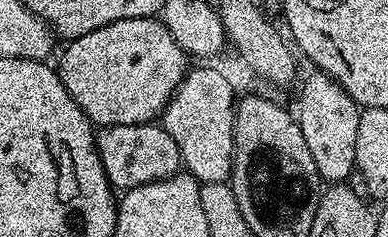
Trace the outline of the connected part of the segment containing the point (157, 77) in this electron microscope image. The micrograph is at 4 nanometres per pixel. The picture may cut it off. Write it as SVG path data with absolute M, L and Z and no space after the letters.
M157 17L119 19L115 23L107 23L107 27L99 27L95 31L87 31L87 35L72 38L66 45L69 46L62 51L59 64L61 82L63 87L67 87L67 95L79 103L81 110L97 127L156 122L161 112L168 107L169 100L177 94L177 88L187 72L185 50Z

